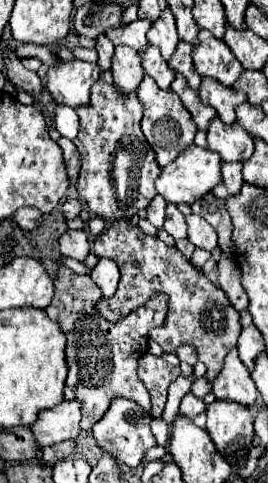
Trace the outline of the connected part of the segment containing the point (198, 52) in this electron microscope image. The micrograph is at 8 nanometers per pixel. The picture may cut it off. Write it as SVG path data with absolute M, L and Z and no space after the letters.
M206 29L198 33L198 39L200 43L192 51L196 71L200 75L218 79L226 87L232 87L232 83L242 73L242 65L236 61L236 57L232 57L228 45L222 39L212 37L212 33Z

